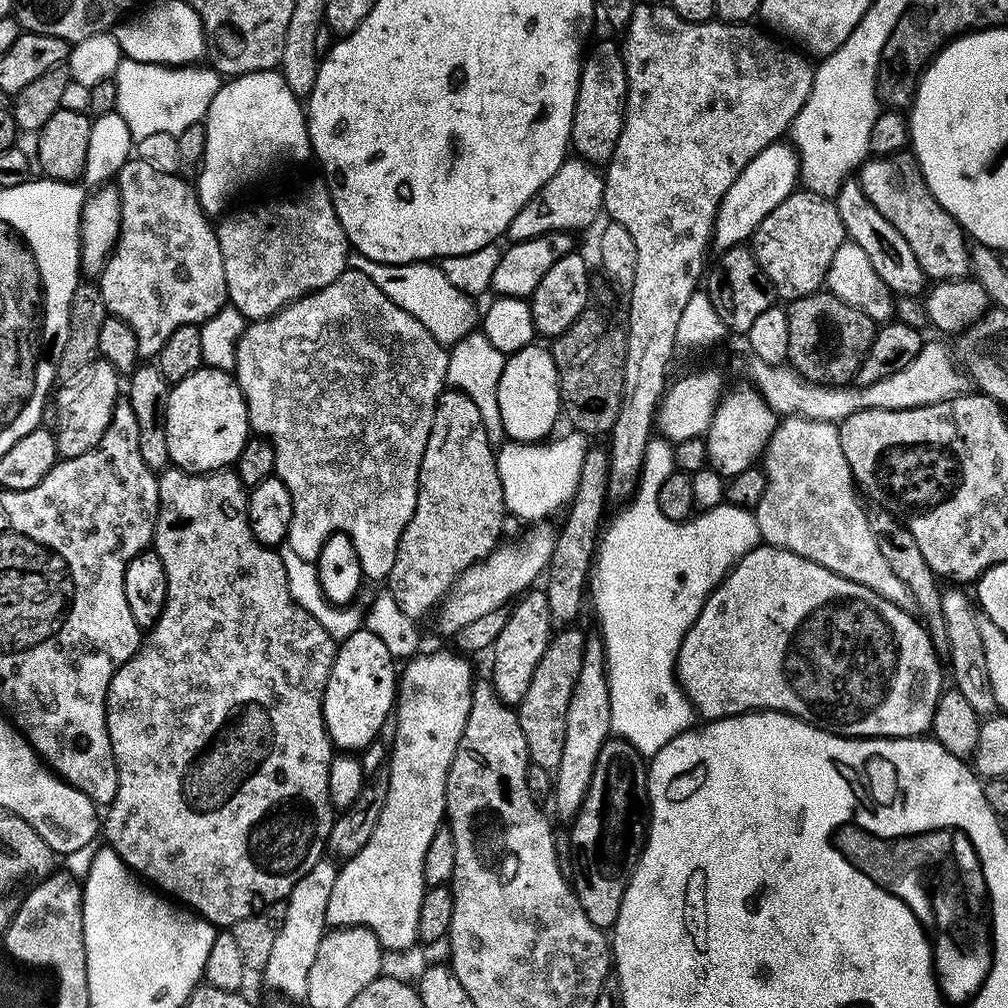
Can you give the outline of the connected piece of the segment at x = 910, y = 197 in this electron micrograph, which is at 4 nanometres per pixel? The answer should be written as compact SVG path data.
M896 155L896 172L888 172L888 184L884 184L884 200L888 200L884 208L880 208L880 204L873 204L874 208L909 243L927 279L939 282L965 279L969 275L971 251L969 245L966 246L967 235L956 219L930 194L913 157Z

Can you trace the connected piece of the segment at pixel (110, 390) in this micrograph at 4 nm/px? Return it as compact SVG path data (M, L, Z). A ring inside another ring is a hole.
M97 358L78 370L72 379L63 383L65 385L60 390L58 388L55 391L56 408L62 412L62 420L54 435L57 453L63 459L77 457L99 447L102 434L109 428L113 408L120 398L118 381L120 378L115 367L103 358Z

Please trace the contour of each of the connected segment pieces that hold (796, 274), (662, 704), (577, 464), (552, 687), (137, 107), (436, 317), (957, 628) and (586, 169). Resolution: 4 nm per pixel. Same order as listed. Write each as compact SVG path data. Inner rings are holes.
M797 190L778 202L778 206L774 206L774 210L762 218L750 244L757 262L776 289L777 297L781 301L791 302L825 287L830 261L845 238L842 218L838 218L835 203L816 192Z
M663 437L645 443L641 460L640 479L631 498L603 529L602 539L594 563L590 568L590 604L596 607L596 616L604 627L604 659L608 662L608 693L612 732L619 739L630 742L634 750L645 758L656 755L666 742L693 727L698 713L688 701L676 675L676 655L708 595L732 571L733 566L751 548L761 543L755 515L736 504L725 502L709 512L700 512L681 522L666 518L658 507L659 487L675 471L675 449Z
M572 430L569 433L569 436L547 442L508 442L504 449L496 452L504 507L511 515L513 512L524 520L540 520L560 507L561 511L571 501L578 486L578 474L582 474L582 458L586 458L590 440L583 432Z
M576 626L561 627L548 641L546 654L542 654L538 666L534 666L530 687L515 709L522 734L526 734L529 761L548 774L555 773L558 762L562 762L562 746L566 742L566 714L578 680L578 670L582 668L585 639L585 633L580 633Z
M121 59L114 77L114 108L125 119L133 141L146 138L149 134L179 137L180 132L194 127L195 124L197 127L203 121L222 80L211 67L200 67L143 64L137 60Z
M355 250L348 253L348 268L366 274L386 298L390 298L406 314L418 318L430 334L440 344L451 346L457 344L473 332L478 324L478 308L474 305L473 297L467 296L458 286L453 286L442 274L439 266L432 262L417 262L415 264L383 264L374 262L374 258L366 258L361 252Z
M948 586L940 593L942 598L942 616L946 618L946 638L948 655L946 664L952 667L951 683L970 702L970 707L987 718L997 711L994 690L990 690L990 674L986 674L986 653L982 647L982 634L978 630L978 612L973 599L963 592L963 587Z
M565 159L564 164L552 177L528 199L526 206L510 222L506 233L509 241L533 240L547 232L576 234L579 228L588 228L604 207L604 177L587 160Z

